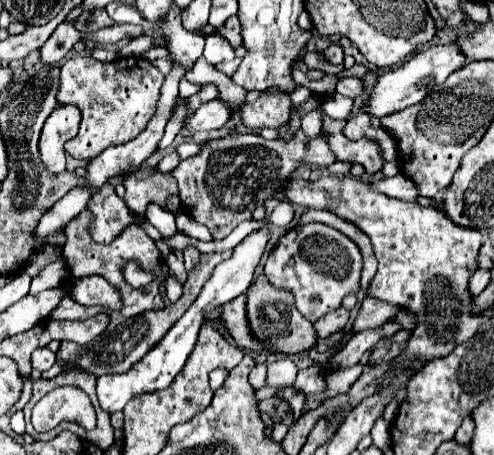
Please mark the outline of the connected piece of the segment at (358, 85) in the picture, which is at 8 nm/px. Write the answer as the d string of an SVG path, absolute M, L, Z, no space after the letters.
M345 77L337 83L337 93L345 95L345 97L351 97L351 99L357 99L359 95L363 95L363 81L357 79L357 77Z

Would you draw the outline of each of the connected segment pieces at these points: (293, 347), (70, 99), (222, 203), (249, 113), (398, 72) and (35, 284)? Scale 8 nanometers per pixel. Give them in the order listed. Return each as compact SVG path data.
M259 275L257 281L247 291L247 313L249 313L249 323L253 333L269 345L275 343L283 355L301 353L317 343L317 331L313 323L307 321L297 311L297 307L291 301L291 293L283 289L275 289L263 275Z
M83 55L69 57L61 67L57 105L75 105L81 111L81 125L79 125L79 133L65 143L65 151L75 159L87 161L111 145L121 145L137 137L141 131L145 131L145 125L151 121L153 113L157 111L157 101L161 95L163 81L165 75L151 61L143 57L129 57L111 63L101 63L93 57L83 57Z
M299 129L295 133L293 139L285 141L285 139L263 139L257 131L229 131L229 135L219 137L219 139L211 139L207 141L201 151L189 159L183 159L175 169L173 169L173 177L177 179L177 187L179 187L179 195L183 199L183 211L193 217L197 223L205 225L213 239L223 239L227 237L239 223L243 221L251 221L253 219L253 211L259 203L269 201L275 191L279 191L283 187L283 183L293 175L293 171L299 165L313 165L315 161L323 161L323 167L329 167L335 157L325 141L325 137L315 137L309 139L303 135L303 131Z
M287 93L261 97L255 103L247 103L243 107L243 123L249 129L263 129L263 127L281 127L289 121L291 99Z
M435 45L425 51L419 51L409 61L405 61L401 67L397 67L395 71L387 71L385 75L379 77L379 81L373 87L373 93L369 97L367 113L383 117L385 113L393 113L393 111L405 109L409 105L415 105L429 93L431 87L445 83L451 73L455 73L457 69L461 69L465 65L467 65L467 57L463 55L463 51L457 45Z
M65 259L55 261L55 263L51 263L49 267L45 267L45 269L41 271L41 275L37 275L37 277L31 281L29 293L35 295L41 293L41 291L45 291L45 289L59 287L59 285L67 279L67 275L69 275L69 267L67 267Z

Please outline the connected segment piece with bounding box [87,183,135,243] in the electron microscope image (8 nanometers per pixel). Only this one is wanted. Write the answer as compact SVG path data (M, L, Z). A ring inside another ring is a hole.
M103 185L99 193L95 193L87 205L87 209L93 211L93 227L91 237L97 243L107 243L121 233L121 229L129 223L135 223L135 217L131 215L129 207L123 199L117 197L113 185Z

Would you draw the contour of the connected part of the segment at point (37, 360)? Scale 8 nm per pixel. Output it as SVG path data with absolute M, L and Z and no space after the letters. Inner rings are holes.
M41 347L41 349L33 351L31 361L33 361L33 367L35 367L35 369L39 369L39 371L47 371L47 369L51 369L53 363L55 363L55 353L49 351L47 347Z

